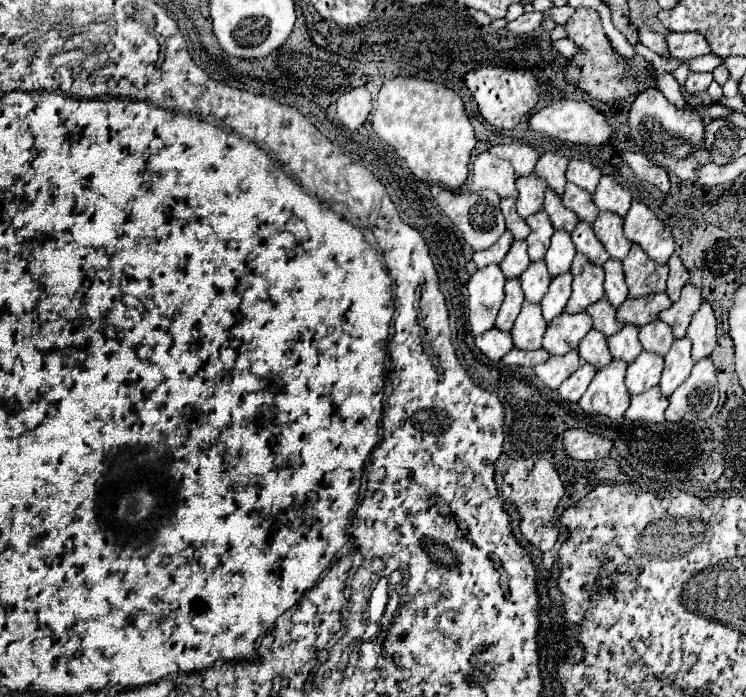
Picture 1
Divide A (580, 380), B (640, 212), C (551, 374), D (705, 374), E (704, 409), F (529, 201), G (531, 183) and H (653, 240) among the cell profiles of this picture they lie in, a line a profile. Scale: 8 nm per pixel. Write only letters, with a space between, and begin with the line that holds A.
A
B H
C
D E
F G

